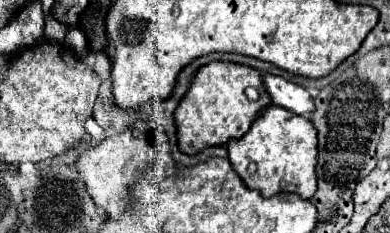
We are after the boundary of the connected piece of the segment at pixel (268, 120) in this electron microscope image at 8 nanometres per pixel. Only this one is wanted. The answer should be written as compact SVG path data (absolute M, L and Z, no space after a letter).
M267 107L251 125L243 139L229 141L229 161L245 187L259 191L263 197L277 193L297 193L311 199L317 191L317 131L307 117L293 115L283 107Z

